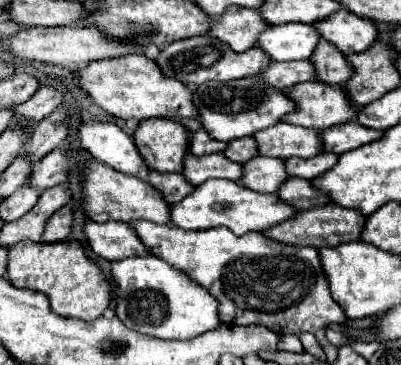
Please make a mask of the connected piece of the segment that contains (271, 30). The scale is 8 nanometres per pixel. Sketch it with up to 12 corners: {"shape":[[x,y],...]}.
{"shape":[[314,25],[268,27],[258,47],[272,61],[310,59],[320,35]]}

